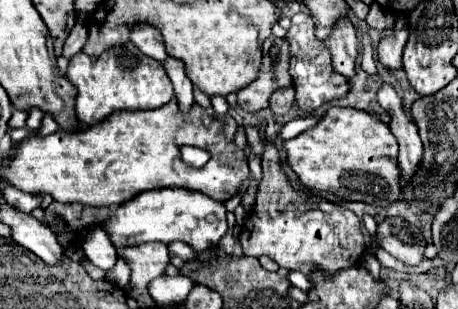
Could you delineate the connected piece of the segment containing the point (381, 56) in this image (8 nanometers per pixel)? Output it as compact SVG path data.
M400 29L396 31L392 37L386 37L380 41L378 45L378 61L388 67L388 69L400 69L400 61L402 61L402 49L406 45L408 39L408 29Z

